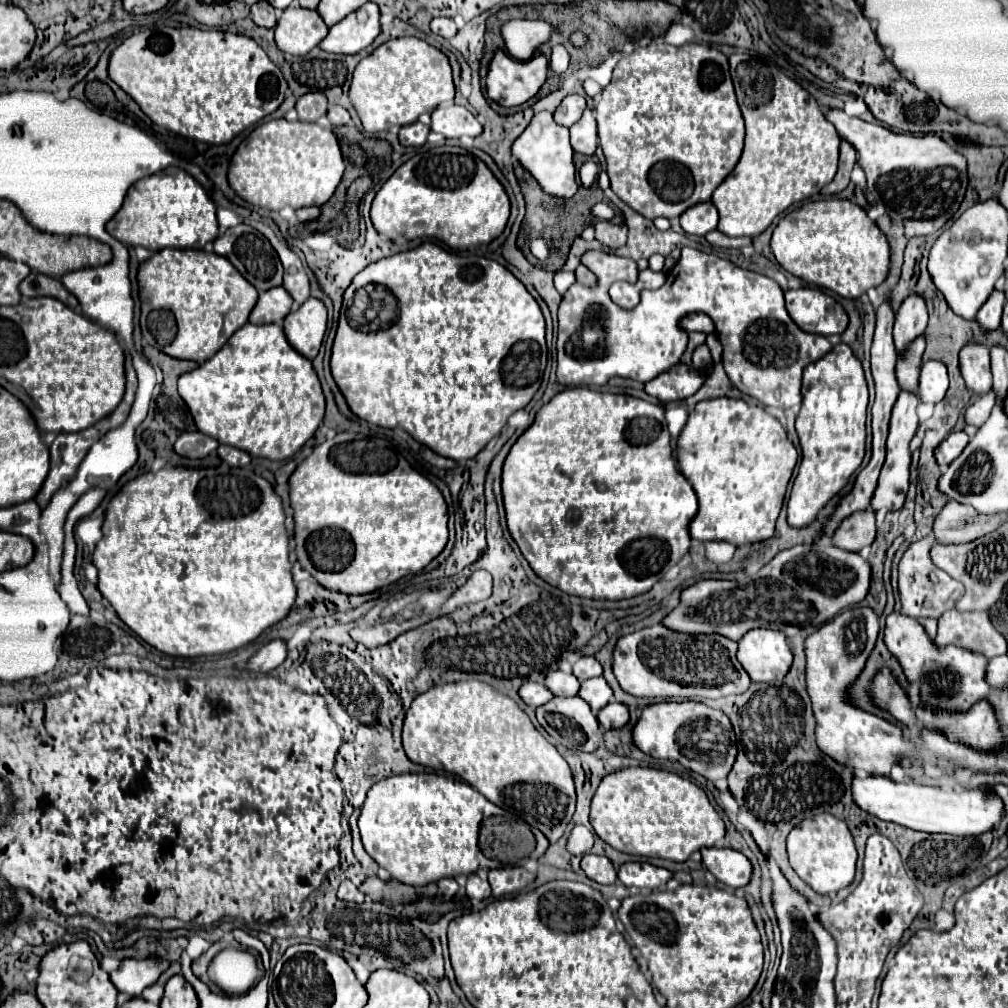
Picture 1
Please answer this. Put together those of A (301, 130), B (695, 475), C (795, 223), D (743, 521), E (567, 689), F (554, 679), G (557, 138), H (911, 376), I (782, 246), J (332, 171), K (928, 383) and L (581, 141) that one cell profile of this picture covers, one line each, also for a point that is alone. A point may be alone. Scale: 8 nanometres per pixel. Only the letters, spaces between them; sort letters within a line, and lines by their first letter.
A J
B D
C I
E F
G
H
K
L

